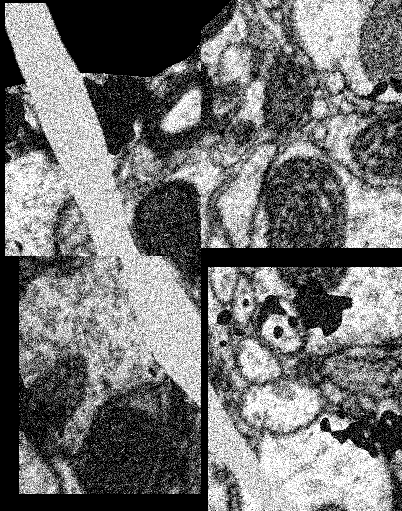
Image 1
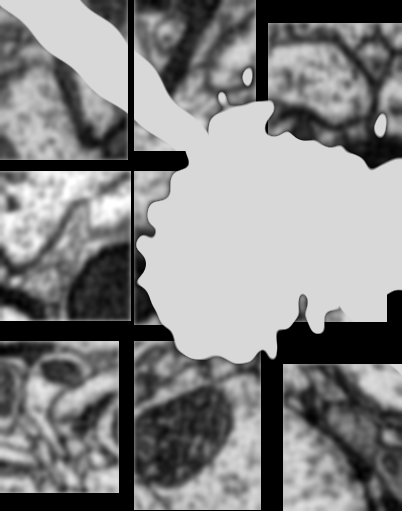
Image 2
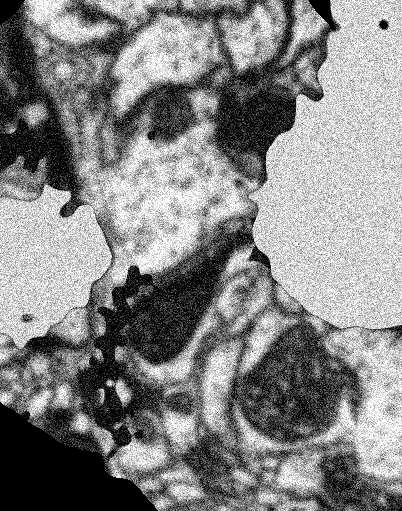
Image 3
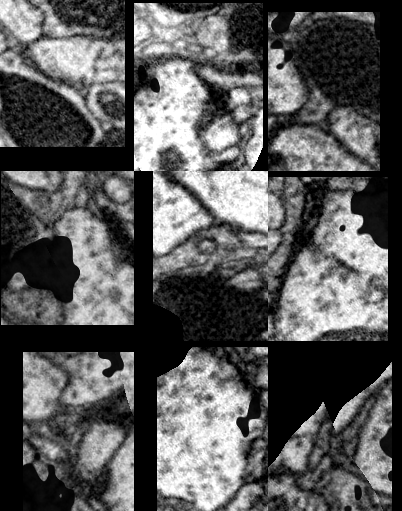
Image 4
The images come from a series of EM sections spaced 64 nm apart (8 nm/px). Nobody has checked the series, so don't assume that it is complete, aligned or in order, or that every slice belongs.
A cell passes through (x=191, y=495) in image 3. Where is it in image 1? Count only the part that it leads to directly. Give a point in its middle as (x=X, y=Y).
(x=279, y=32)

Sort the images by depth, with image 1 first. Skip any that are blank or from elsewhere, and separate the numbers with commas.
1, 3, 2, 4

